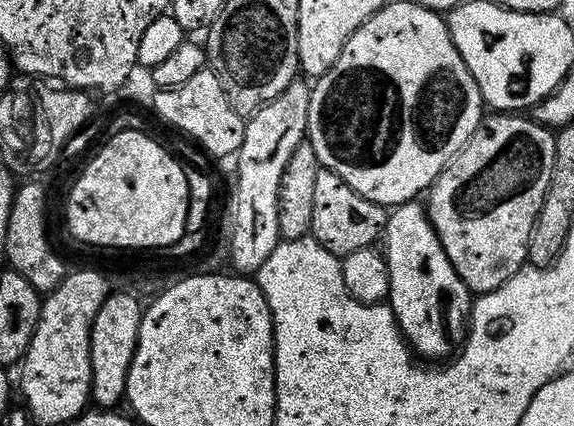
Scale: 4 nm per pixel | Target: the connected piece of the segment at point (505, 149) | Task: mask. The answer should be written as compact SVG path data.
M509 111L489 116L482 120L427 190L429 221L439 235L439 243L443 243L447 259L451 259L451 267L455 267L465 286L477 295L498 289L526 264L535 219L551 183L555 155L554 130L546 129L532 116L514 115Z

